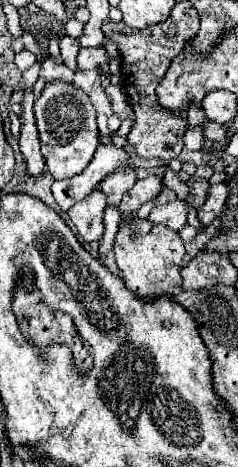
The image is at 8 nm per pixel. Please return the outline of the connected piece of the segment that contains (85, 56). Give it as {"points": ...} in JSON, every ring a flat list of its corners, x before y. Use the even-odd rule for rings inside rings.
{"points":[[86,47,86,49,80,49,80,53,78,53,78,69,80,71,90,71,90,69,94,69,100,63,104,65,104,57,108,57,104,47]]}

